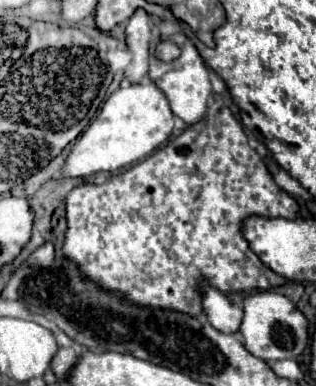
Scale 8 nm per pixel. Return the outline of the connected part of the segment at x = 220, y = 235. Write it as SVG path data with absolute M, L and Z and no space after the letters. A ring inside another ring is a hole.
M215 97L215 101L209 105L207 109L207 115L187 127L177 139L169 141L165 147L161 147L159 151L155 151L151 157L147 157L145 161L133 165L131 169L127 169L125 173L119 173L119 175L113 175L109 181L105 181L103 185L81 185L81 187L75 187L71 193L68 194L66 200L66 217L67 223L69 223L69 229L67 229L67 237L65 237L63 245L63 253L65 257L69 257L71 261L75 261L79 265L79 269L93 281L97 281L101 287L109 289L109 291L115 291L123 297L127 297L129 301L137 303L137 305L149 305L149 307L161 307L161 309L175 309L175 311L181 311L181 313L189 313L193 317L197 317L201 313L201 297L195 289L195 285L201 281L201 279L207 279L215 289L223 291L223 293L241 293L241 291L251 291L251 289L271 289L271 287L279 287L283 283L283 277L273 273L269 267L265 267L259 257L249 249L247 241L243 239L243 233L241 233L241 221L249 215L263 215L263 217L285 217L285 219L293 219L297 217L297 203L295 199L281 191L273 177L269 175L263 159L249 147L247 143L247 135L243 133L243 127L241 123L233 117L233 113L223 105L221 97Z

